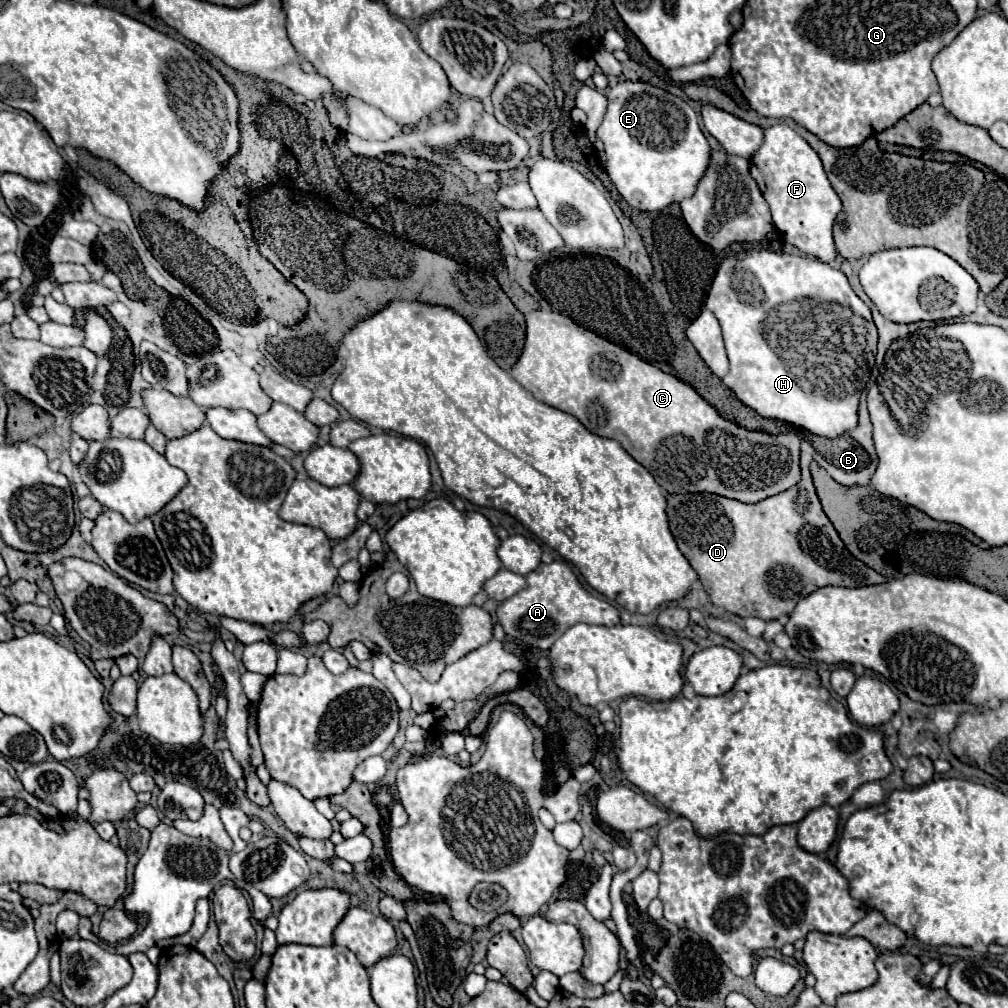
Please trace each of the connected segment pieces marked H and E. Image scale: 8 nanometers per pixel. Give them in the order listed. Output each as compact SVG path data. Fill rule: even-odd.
M768 249L762 251L746 251L740 259L738 257L726 257L712 281L712 289L706 299L706 309L710 309L716 319L720 321L722 333L724 333L724 343L726 343L726 353L730 361L730 371L728 375L722 377L726 387L750 409L754 409L758 415L768 417L768 419L778 419L786 421L790 425L796 425L800 429L806 429L814 435L822 435L828 439L840 437L842 433L848 433L858 427L858 403L860 403L860 393L864 391L868 379L870 379L870 369L876 361L876 345L878 345L878 333L876 325L872 321L868 305L852 291L846 275L840 269L830 267L828 263L820 263L814 257L802 257L794 253L774 253Z
M620 81L606 91L608 111L598 129L598 137L604 143L608 157L608 175L614 181L624 201L642 211L660 211L672 203L680 203L694 195L698 181L710 165L710 145L698 127L694 109L680 97L670 95L658 87L642 81Z

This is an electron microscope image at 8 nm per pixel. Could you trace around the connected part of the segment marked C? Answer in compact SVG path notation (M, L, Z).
M554 311L526 315L526 345L510 375L538 401L574 415L590 433L618 441L668 493L714 493L758 503L800 481L796 433L748 433L724 421L690 385Z

